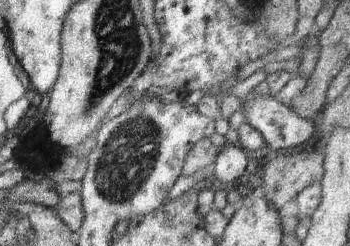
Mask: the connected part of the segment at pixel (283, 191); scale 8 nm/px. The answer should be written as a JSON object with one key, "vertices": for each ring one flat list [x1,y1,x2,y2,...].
{"vertices":[[323,153,278,154,265,165,261,194,279,211,305,187,320,184,325,172]]}

